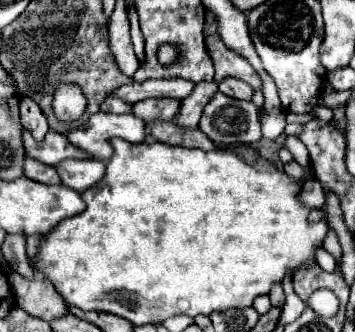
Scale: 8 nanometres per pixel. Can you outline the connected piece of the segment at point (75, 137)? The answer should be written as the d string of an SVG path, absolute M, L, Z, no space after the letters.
M94 114L86 126L66 134L68 140L90 156L108 162L112 156L112 138L128 142L144 142L148 138L148 126L134 114Z

